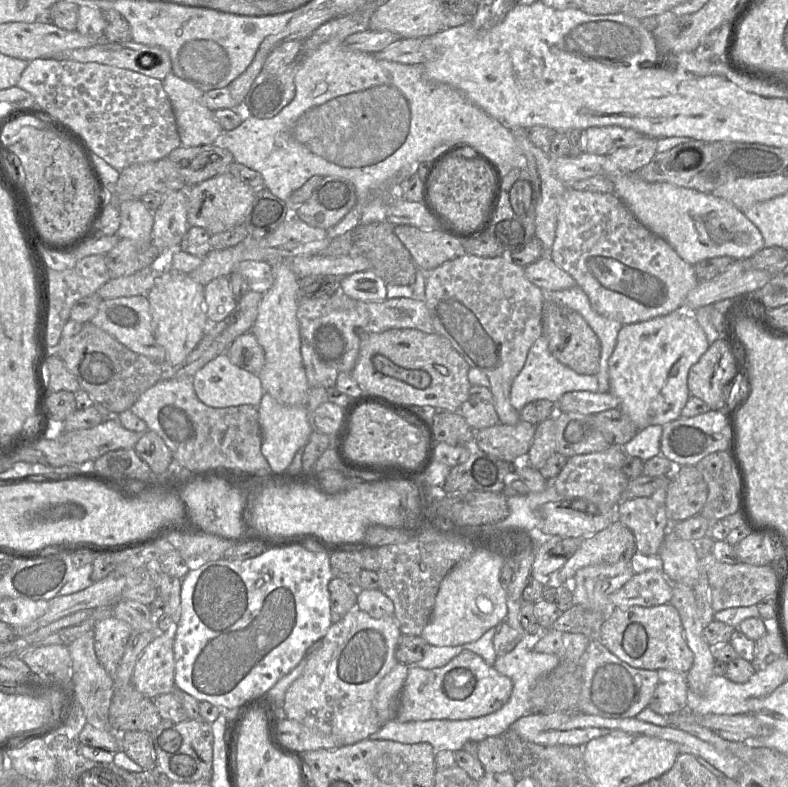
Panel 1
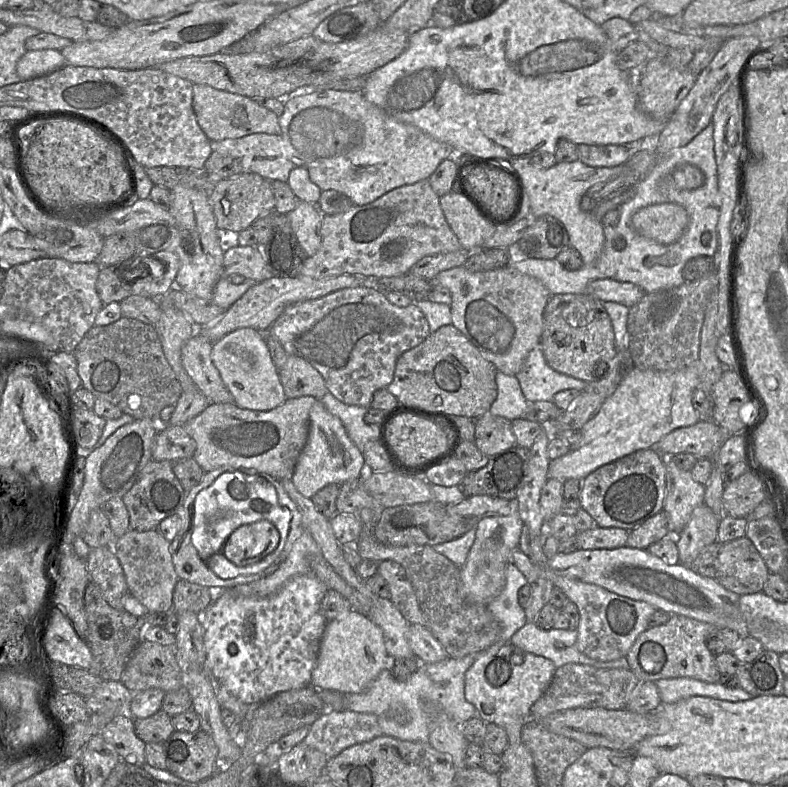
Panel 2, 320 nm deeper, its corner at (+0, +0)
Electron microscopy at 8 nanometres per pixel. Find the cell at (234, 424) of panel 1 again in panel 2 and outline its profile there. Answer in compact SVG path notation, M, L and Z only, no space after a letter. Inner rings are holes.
M312 396L287 398L280 406L268 411L243 409L234 403L208 403L206 408L189 420L184 428L195 440L194 460L205 471L222 467L251 468L264 472L277 480L290 480L309 434L309 413L317 399Z

